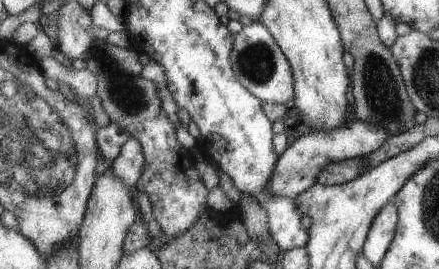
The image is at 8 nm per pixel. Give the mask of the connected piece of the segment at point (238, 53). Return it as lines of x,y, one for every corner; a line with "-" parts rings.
262,21
243,26
237,33
231,60
236,77
263,102
285,104
295,98
296,79
291,61

